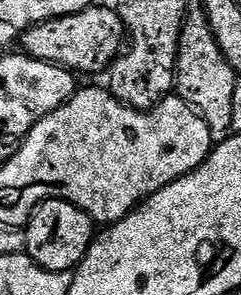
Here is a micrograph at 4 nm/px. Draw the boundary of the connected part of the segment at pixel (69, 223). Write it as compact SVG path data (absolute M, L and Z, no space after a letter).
M61 199L43 201L31 213L25 226L25 252L45 271L71 273L79 268L97 236L96 222L73 203Z

